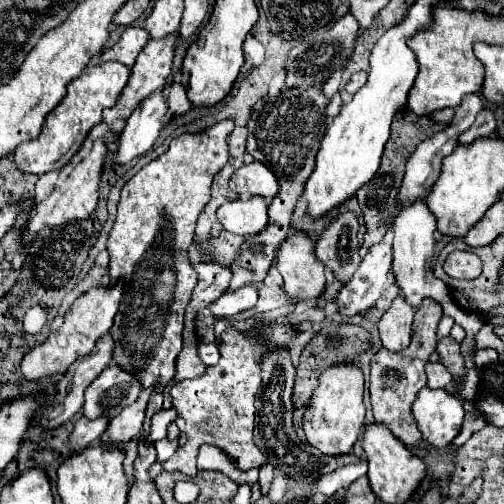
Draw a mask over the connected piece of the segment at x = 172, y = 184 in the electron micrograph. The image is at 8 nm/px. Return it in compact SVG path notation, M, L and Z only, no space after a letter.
M223 120L201 134L183 134L171 140L165 154L145 164L121 190L117 220L107 240L109 252L109 284L123 282L123 298L115 314L109 334L113 336L113 360L123 370L135 374L143 388L153 386L153 392L163 392L175 376L175 360L181 352L183 314L195 288L195 270L191 270L187 248L195 236L197 216L211 198L211 180L227 164L227 136L233 130L231 120Z

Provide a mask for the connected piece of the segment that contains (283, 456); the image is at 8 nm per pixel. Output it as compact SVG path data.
M279 348L279 350L267 350L265 356L261 358L261 390L257 394L257 414L255 414L255 444L261 448L261 452L267 456L269 464L273 464L279 472L283 472L285 476L289 476L295 482L303 482L303 484L313 484L315 480L319 480L323 474L333 472L337 466L343 464L351 464L357 462L359 458L349 452L343 456L329 456L329 454L321 454L319 450L315 450L309 444L303 444L291 424L291 416L293 416L293 406L291 406L291 394L293 394L293 380L295 380L295 366L291 364L291 356L289 350Z

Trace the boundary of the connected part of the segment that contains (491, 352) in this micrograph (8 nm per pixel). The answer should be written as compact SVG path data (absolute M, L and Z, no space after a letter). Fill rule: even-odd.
M484 348L484 349L478 350L475 353L474 361L476 365L479 367L496 364L498 363L497 351L493 348ZM489 356L491 356L491 360L489 360Z

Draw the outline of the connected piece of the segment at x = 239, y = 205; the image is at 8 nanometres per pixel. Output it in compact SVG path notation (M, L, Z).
M261 196L237 198L225 202L217 210L217 218L225 230L239 236L253 236L267 226L267 202Z

